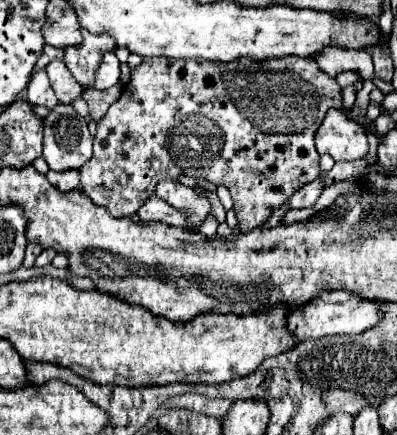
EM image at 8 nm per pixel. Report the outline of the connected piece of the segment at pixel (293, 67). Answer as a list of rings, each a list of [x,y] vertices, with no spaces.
[[[284,56],[284,58],[270,58],[270,60],[232,60],[232,62],[212,62],[212,60],[168,60],[168,58],[144,58],[140,66],[132,70],[132,80],[124,86],[122,96],[108,108],[106,116],[98,124],[98,132],[94,136],[94,154],[80,168],[80,188],[94,200],[94,204],[104,206],[114,218],[124,218],[132,216],[138,212],[138,208],[144,204],[148,196],[154,194],[156,184],[160,180],[178,180],[180,176],[200,176],[210,180],[212,184],[222,184],[230,190],[232,200],[234,200],[234,212],[240,222],[242,232],[250,232],[252,228],[260,226],[276,208],[280,208],[288,196],[300,188],[306,182],[312,182],[320,176],[320,156],[314,146],[314,134],[324,120],[326,112],[330,108],[344,108],[342,106],[342,96],[340,96],[340,86],[338,82],[322,72],[312,58],[298,58],[298,56]]]

